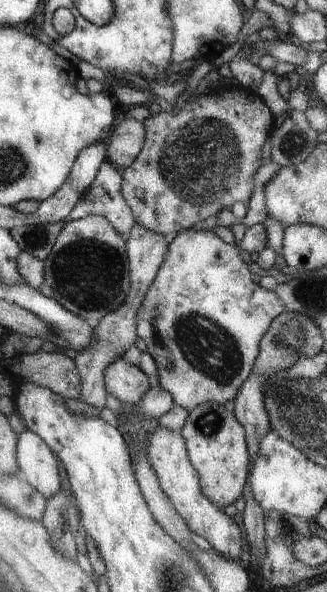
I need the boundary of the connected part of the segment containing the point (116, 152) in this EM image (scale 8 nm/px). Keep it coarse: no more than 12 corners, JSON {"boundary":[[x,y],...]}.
{"boundary":[[125,118],[107,139],[107,159],[132,165],[144,147],[144,127]]}

